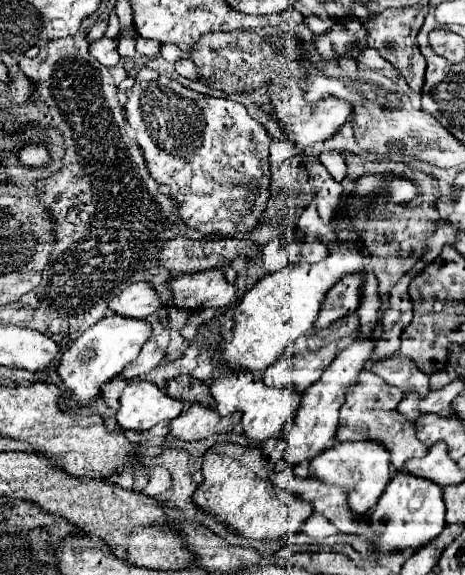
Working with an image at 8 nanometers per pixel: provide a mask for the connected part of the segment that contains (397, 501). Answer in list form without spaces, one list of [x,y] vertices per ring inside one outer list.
[[[394,471],[394,477],[390,479],[390,483],[388,483],[386,491],[382,493],[382,497],[378,499],[376,509],[374,509],[374,513],[370,515],[370,519],[372,519],[372,523],[374,523],[374,533],[376,533],[376,537],[372,537],[372,547],[378,549],[380,553],[390,553],[390,551],[400,551],[400,549],[420,549],[422,545],[426,545],[428,541],[432,541],[432,539],[444,529],[444,525],[446,525],[446,523],[444,523],[444,499],[442,499],[442,487],[440,487],[438,483],[434,483],[434,481],[424,479],[424,477],[414,477],[414,475],[404,473],[404,471]]]

